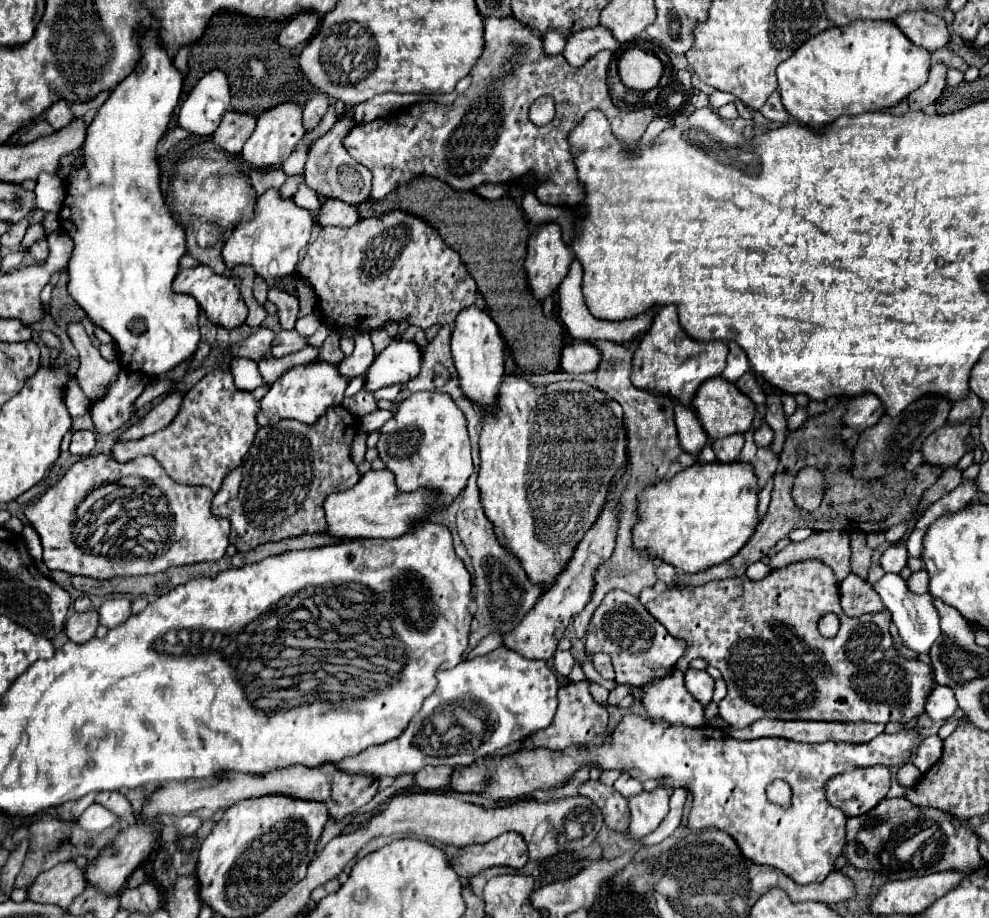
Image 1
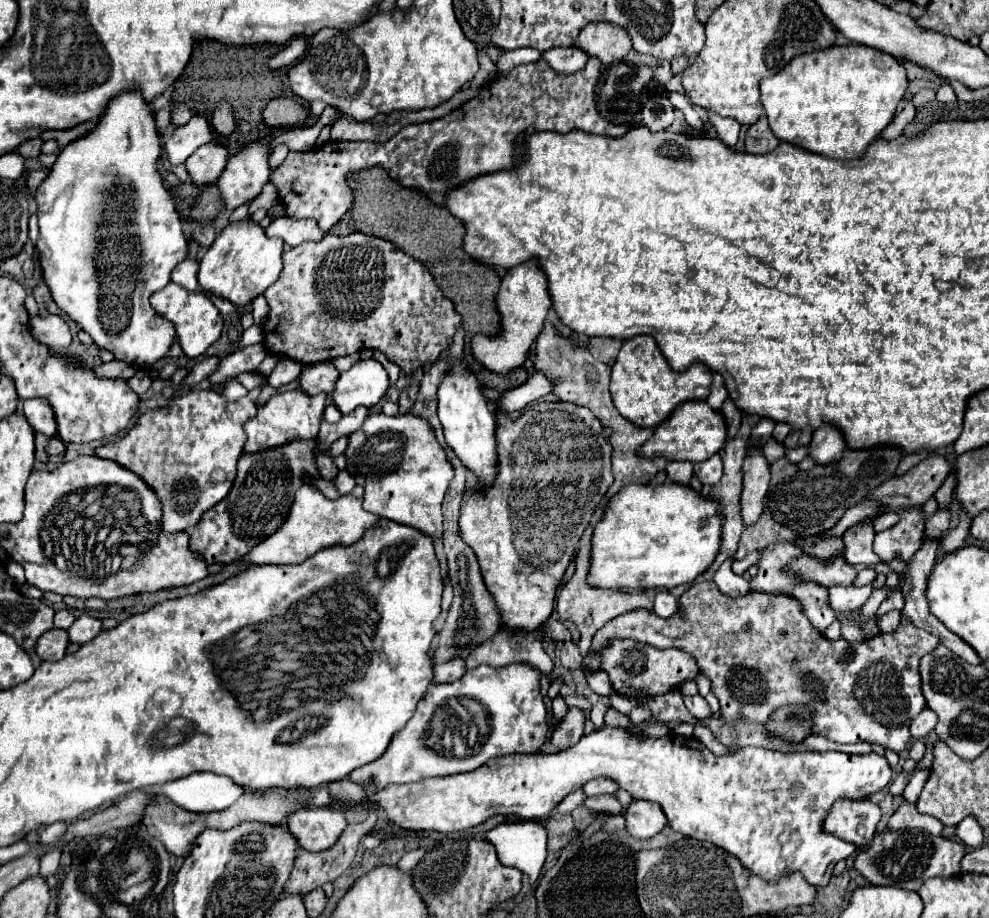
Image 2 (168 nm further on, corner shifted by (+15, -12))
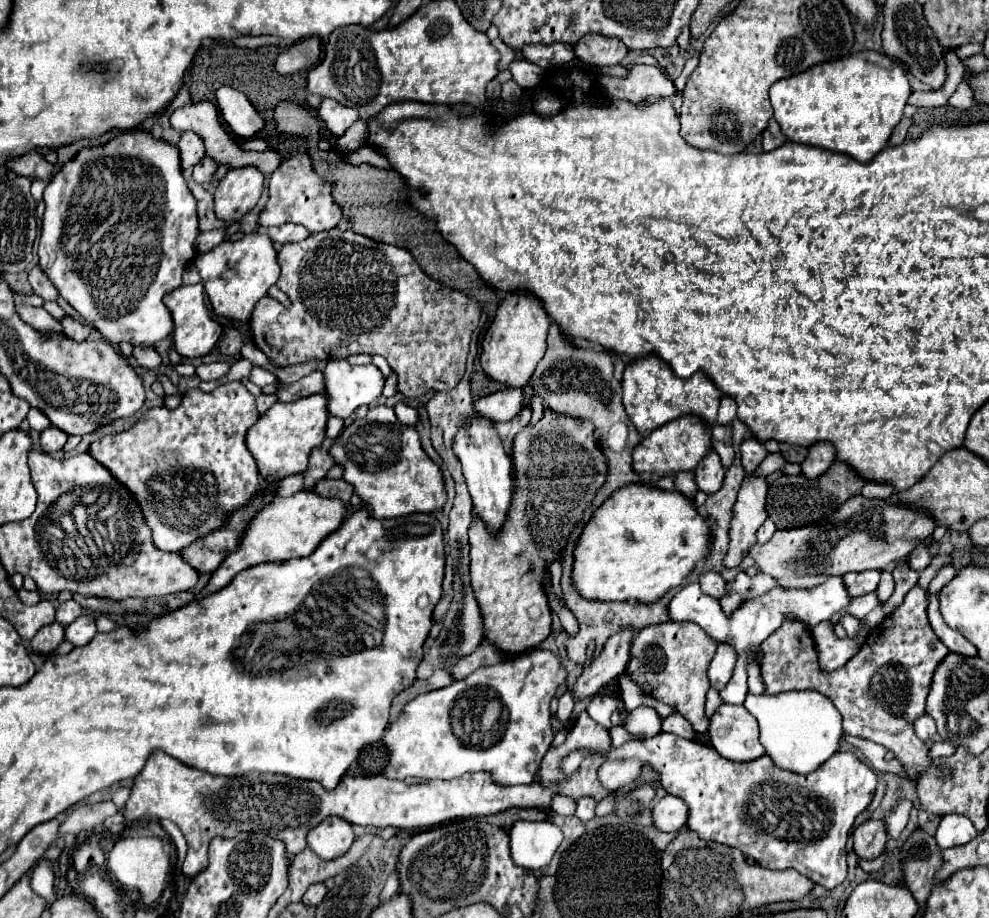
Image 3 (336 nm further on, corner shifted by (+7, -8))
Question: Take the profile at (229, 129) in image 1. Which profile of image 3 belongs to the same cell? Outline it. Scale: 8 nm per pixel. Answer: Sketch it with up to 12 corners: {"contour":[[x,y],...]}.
{"contour":[[210,157],[194,167],[192,177],[204,183],[218,169]]}

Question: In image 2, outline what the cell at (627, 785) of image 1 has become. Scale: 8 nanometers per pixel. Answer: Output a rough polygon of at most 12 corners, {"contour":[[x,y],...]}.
{"contour":[[596,795],[584,807],[596,813],[620,813],[616,795]]}

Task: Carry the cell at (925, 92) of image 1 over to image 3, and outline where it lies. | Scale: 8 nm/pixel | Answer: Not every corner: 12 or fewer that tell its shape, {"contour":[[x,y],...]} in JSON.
{"contour":[[908,117],[896,125],[890,145],[904,143],[906,131],[912,121]]}

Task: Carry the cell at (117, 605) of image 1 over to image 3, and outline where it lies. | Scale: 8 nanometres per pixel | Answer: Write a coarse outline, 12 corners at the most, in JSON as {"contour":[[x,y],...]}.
{"contour":[[80,615],[64,629],[76,647],[96,635],[94,617]]}

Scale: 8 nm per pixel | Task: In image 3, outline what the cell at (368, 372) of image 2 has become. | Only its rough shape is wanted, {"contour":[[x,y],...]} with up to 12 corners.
{"contour":[[328,361],[328,413],[346,419],[382,395],[374,365]]}

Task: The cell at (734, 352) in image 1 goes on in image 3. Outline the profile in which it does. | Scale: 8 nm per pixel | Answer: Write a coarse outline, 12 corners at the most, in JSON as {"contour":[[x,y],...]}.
{"contour":[[722,397],[716,423],[730,425],[736,417],[736,403]]}

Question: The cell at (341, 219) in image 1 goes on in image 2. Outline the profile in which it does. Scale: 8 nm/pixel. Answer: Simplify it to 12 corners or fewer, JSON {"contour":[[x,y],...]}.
{"contour":[[280,217],[266,235],[296,247],[326,233],[312,219]]}

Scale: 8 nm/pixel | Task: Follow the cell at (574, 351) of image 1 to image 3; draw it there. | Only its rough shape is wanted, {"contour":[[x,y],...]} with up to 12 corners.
{"contour":[[522,389],[476,399],[474,413],[504,423],[520,413]]}

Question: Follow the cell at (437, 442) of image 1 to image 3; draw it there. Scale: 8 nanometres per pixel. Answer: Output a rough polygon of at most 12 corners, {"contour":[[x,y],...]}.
{"contour":[[378,405],[330,457],[376,519],[446,503],[416,429]]}

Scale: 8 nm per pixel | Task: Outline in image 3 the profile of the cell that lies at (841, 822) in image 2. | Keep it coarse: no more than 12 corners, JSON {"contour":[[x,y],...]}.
{"contour":[[878,819],[852,833],[854,853],[876,859],[886,849],[886,825]]}

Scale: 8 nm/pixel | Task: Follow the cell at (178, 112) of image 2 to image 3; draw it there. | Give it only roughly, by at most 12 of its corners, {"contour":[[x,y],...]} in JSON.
{"contour":[[208,101],[170,115],[178,133],[200,133],[206,155],[230,169],[264,175],[282,163],[276,151],[244,151]]}

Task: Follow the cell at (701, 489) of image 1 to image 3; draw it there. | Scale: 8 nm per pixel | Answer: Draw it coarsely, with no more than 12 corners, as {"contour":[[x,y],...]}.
{"contour":[[630,483],[590,517],[572,585],[654,603],[708,555],[678,491]]}

